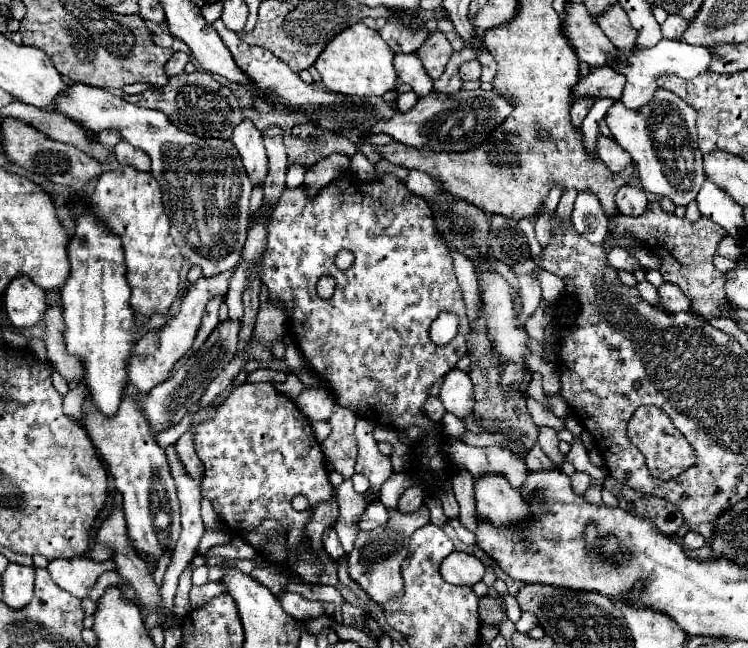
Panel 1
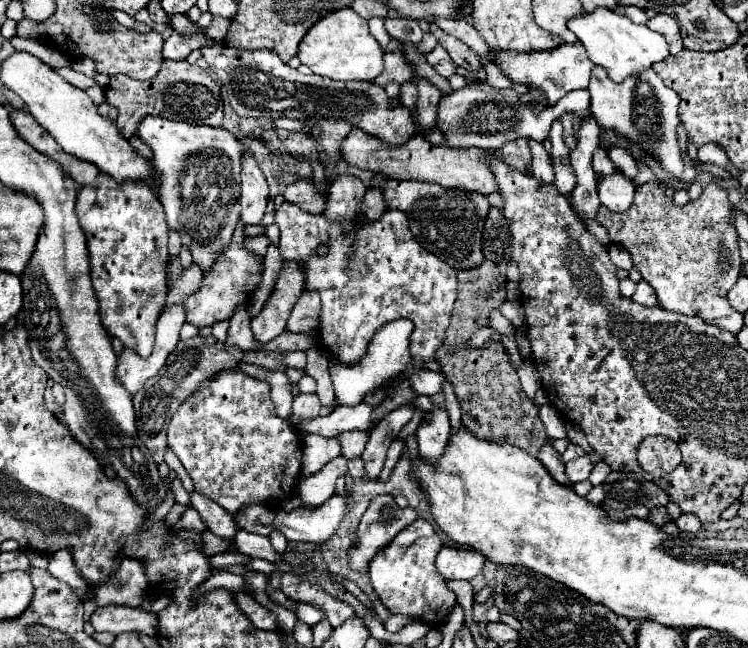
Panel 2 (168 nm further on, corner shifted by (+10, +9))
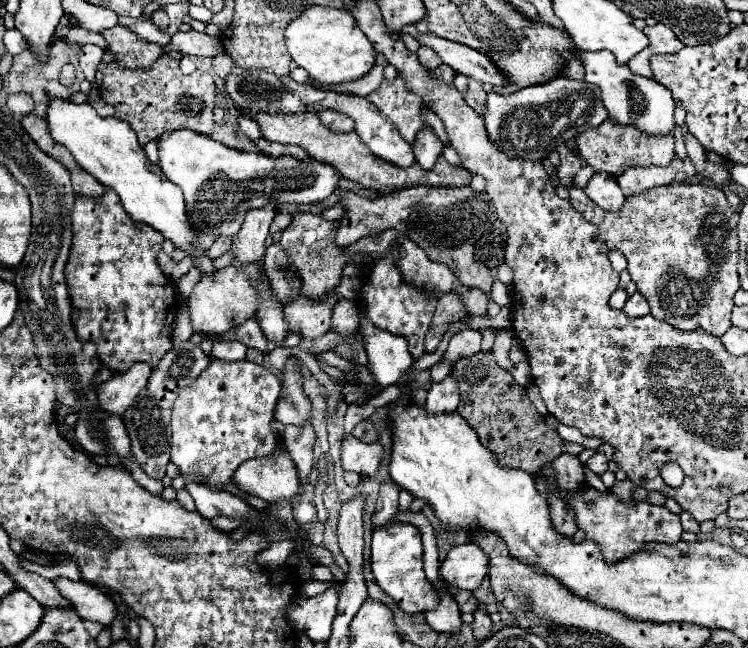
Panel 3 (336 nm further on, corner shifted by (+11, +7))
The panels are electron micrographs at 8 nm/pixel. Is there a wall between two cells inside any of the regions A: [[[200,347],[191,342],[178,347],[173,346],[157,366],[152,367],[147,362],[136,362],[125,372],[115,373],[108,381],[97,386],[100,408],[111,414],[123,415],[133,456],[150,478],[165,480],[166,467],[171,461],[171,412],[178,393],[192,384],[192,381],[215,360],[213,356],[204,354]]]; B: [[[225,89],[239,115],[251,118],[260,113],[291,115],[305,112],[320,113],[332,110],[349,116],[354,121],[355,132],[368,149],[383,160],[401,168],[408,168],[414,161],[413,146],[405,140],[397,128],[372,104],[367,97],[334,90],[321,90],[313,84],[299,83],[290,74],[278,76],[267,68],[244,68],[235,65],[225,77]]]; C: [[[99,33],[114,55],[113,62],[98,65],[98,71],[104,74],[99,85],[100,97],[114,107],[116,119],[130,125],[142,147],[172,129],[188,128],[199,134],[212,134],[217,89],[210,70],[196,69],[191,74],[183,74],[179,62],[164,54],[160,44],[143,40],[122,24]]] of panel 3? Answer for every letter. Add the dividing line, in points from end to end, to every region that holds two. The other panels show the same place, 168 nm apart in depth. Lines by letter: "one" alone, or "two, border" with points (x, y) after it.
A: two, border (153, 367), (145, 385), (122, 414)
B: one
C: two, border (165, 54), (146, 70), (129, 70), (118, 63), (112, 62)

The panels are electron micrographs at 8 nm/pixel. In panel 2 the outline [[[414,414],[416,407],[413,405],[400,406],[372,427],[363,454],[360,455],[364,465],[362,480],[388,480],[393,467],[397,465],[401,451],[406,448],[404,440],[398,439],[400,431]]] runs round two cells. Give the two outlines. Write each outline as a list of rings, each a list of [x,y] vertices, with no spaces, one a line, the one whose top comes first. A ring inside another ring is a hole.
[[[404,405],[386,414],[381,422],[372,427],[369,439],[360,458],[363,460],[364,475],[362,480],[374,481],[380,477],[387,449],[393,440],[398,439],[401,429],[410,422],[416,414],[416,407]]]
[[[395,439],[393,440],[393,442],[391,442],[389,449],[387,449],[385,463],[379,477],[379,479],[381,479],[383,482],[385,482],[385,480],[388,480],[393,467],[397,465],[399,455],[401,454],[401,451],[404,450],[404,448],[406,448],[406,444],[402,439]]]

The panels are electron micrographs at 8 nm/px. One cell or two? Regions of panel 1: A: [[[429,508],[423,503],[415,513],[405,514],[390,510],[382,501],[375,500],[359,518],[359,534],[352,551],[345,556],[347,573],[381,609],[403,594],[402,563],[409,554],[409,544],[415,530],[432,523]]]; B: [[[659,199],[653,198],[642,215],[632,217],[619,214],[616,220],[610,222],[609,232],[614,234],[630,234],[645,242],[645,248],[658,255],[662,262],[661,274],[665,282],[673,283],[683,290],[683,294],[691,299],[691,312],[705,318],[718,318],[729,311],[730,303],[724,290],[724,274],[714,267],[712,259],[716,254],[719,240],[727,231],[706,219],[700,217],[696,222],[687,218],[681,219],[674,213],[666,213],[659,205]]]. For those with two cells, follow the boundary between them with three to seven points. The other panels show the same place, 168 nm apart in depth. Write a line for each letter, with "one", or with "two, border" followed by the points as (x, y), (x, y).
A: two, border (390, 510), (389, 519), (385, 525), (360, 530)
B: one

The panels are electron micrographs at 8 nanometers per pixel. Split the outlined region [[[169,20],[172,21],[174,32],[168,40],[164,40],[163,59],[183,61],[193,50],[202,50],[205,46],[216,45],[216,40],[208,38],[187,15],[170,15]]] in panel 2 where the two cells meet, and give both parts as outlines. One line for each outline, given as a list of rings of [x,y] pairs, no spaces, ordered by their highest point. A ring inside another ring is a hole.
[[[175,14],[170,15],[170,21],[172,21],[172,29],[175,33],[184,34],[186,37],[192,37],[193,34],[202,33],[203,30],[198,28],[187,15]]]
[[[173,32],[168,40],[164,40],[162,55],[163,59],[183,61],[193,50],[202,50],[211,45],[216,45],[216,40],[208,38],[203,32],[193,34],[192,37]]]

